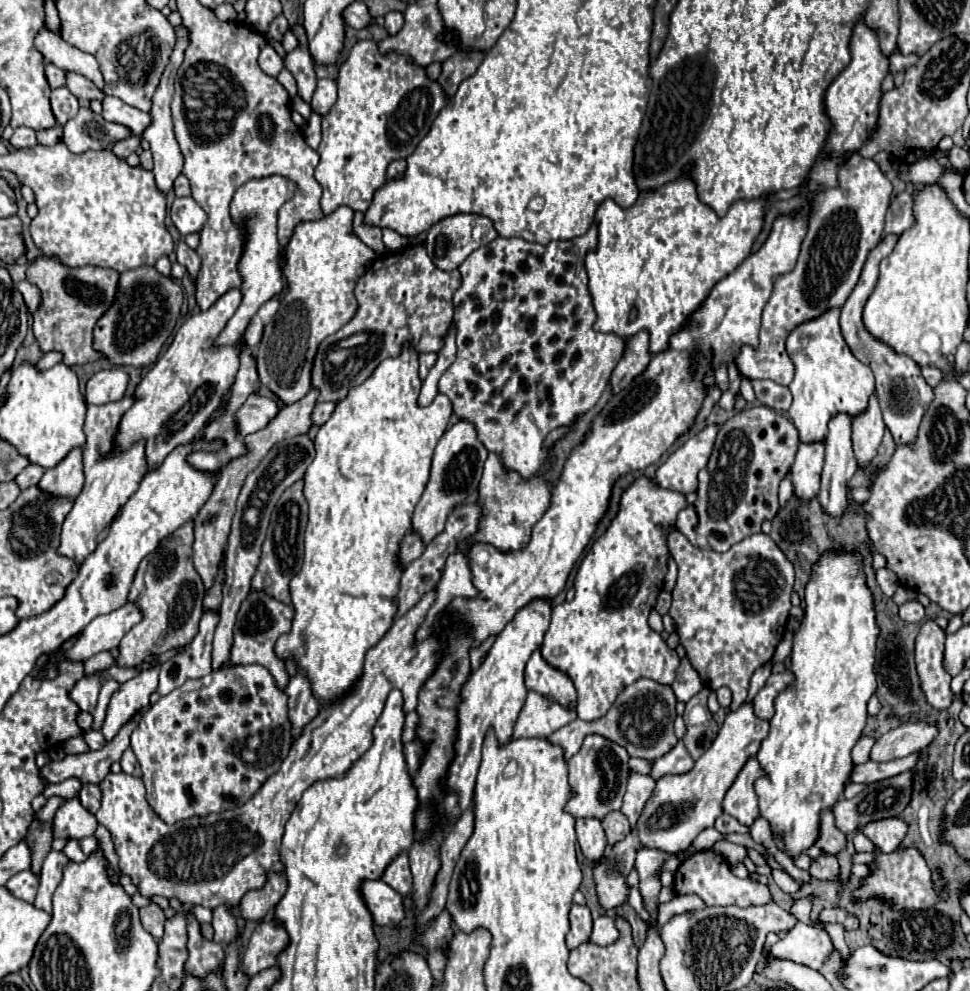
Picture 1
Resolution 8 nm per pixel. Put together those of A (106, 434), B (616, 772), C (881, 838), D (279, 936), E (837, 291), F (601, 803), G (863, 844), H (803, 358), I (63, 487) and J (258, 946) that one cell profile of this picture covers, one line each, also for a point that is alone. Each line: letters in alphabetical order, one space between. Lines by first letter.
A
B F
C
D J
E
G
H
I

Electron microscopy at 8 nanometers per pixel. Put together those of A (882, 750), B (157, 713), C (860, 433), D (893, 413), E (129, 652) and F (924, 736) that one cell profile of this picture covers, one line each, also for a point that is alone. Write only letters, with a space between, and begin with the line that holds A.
A F
B
C
D
E

